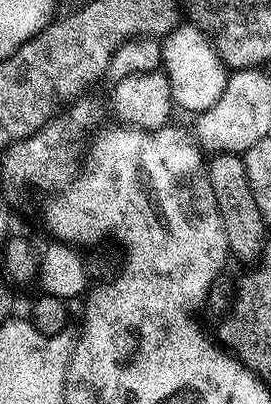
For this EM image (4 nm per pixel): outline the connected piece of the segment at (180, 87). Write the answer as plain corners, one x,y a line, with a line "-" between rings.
179,23
161,38
162,69
172,87
172,99
179,110
187,109
191,115
203,113
220,95
226,86
228,70
223,65
212,43
198,28
189,23

